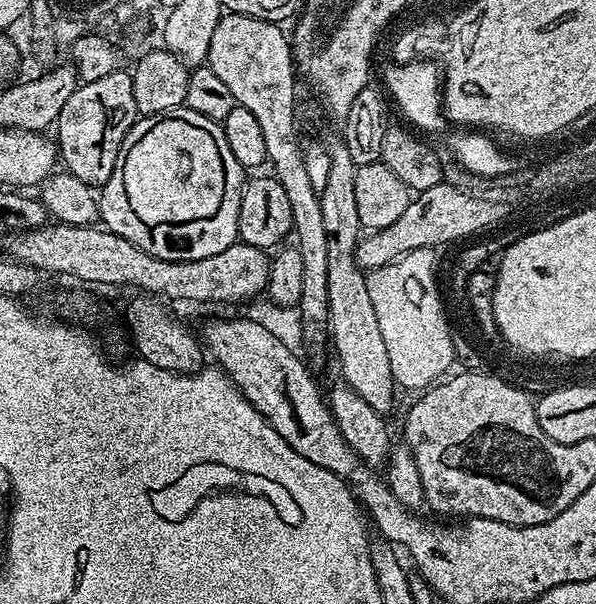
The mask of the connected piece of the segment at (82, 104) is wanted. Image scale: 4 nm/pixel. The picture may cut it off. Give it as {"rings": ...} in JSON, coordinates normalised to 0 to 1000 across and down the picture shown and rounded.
{"rings":[[[200,116],[133,137],[129,149],[107,169],[94,207],[94,243],[102,270],[131,298],[144,305],[169,308],[188,295],[195,262],[215,215],[233,194],[228,162],[221,162],[221,124],[216,118]]]}

